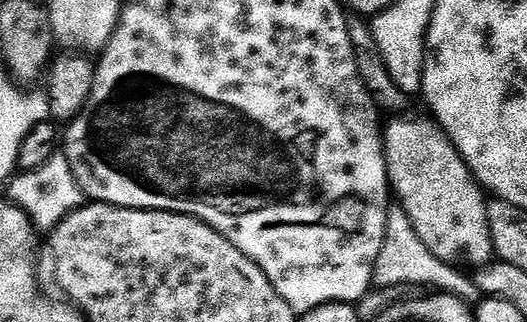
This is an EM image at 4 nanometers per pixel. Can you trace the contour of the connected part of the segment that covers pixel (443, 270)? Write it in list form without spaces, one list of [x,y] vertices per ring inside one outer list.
[[[398,205],[392,206],[390,210],[387,212],[387,224],[385,225],[385,241],[381,245],[381,253],[377,253],[377,261],[375,262],[375,268],[373,269],[373,277],[371,278],[372,284],[376,288],[378,287],[431,287],[427,289],[434,289],[439,293],[446,293],[449,295],[455,295],[458,299],[462,299],[464,301],[472,301],[471,299],[478,300],[480,298],[481,292],[477,290],[474,282],[470,278],[467,279],[462,275],[461,272],[455,268],[455,265],[452,265],[448,260],[438,259],[436,255],[433,253],[429,253],[429,249],[425,249],[425,241],[421,241],[421,237],[417,237],[417,229],[413,229],[413,221],[409,221],[409,213],[405,213],[405,209]]]

